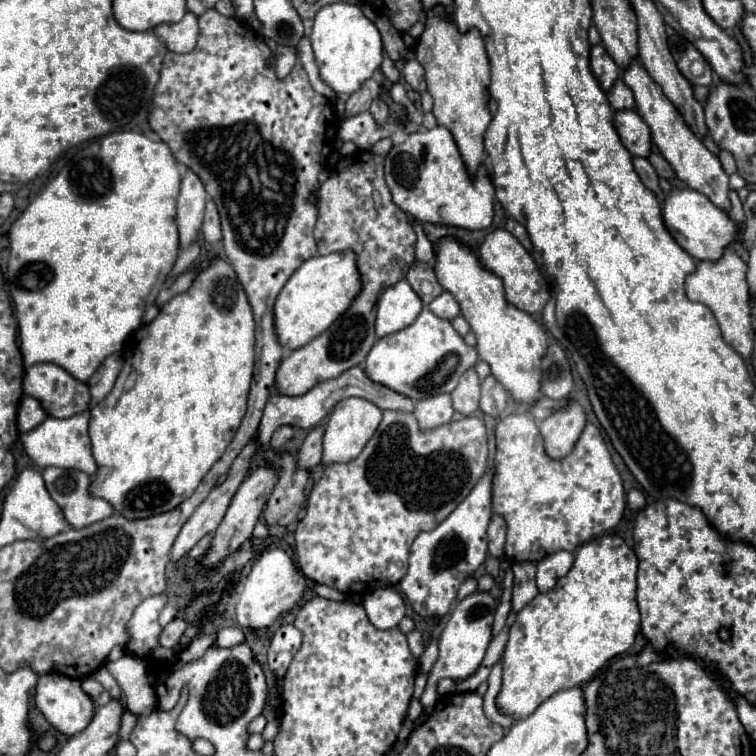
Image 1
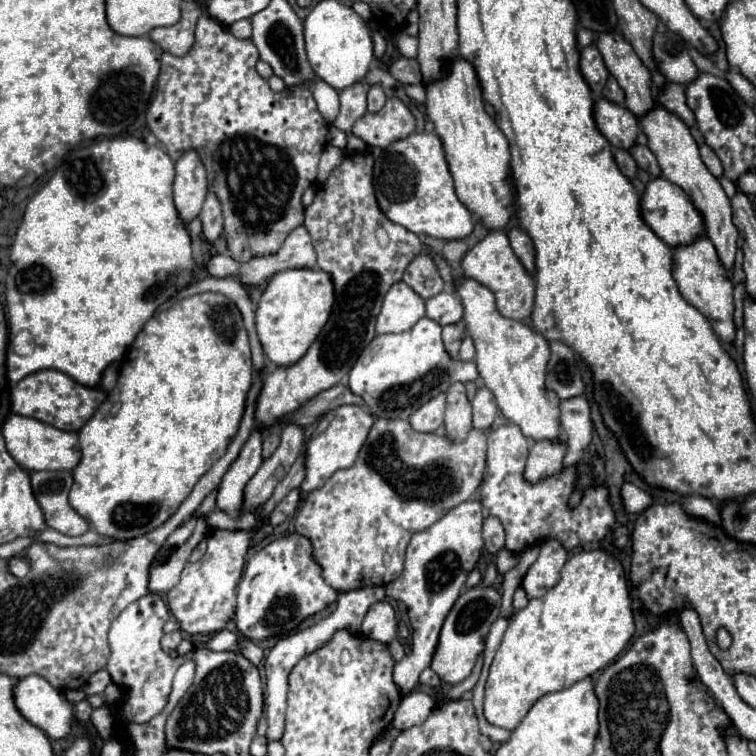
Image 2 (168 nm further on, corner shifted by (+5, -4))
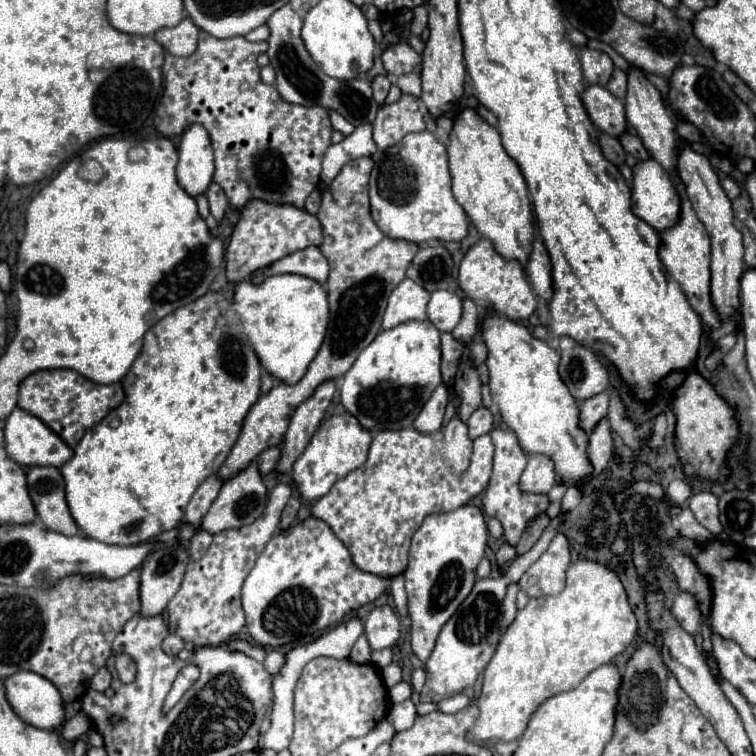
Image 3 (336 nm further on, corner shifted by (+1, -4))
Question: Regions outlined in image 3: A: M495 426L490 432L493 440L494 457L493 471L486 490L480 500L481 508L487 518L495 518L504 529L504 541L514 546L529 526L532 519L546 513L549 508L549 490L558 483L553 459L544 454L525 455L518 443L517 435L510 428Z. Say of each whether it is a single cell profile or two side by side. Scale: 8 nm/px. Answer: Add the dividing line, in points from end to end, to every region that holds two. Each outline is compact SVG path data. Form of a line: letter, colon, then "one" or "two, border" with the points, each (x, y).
A: two, border (528, 456), (526, 465), (520, 474), (518, 486), (525, 492), (547, 494)

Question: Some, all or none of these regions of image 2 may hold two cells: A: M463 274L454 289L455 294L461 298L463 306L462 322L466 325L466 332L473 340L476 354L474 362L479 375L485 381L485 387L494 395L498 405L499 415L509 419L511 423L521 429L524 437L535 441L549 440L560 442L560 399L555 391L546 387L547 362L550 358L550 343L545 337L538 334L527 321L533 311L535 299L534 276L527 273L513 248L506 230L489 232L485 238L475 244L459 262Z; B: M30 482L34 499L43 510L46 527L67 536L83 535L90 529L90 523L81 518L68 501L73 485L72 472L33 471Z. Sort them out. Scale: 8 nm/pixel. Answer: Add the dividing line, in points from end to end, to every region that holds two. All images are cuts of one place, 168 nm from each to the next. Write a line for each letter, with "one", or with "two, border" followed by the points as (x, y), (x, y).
A: two, border (461, 278), (469, 278), (485, 286), (493, 294), (495, 306), (504, 316), (526, 322)
B: one

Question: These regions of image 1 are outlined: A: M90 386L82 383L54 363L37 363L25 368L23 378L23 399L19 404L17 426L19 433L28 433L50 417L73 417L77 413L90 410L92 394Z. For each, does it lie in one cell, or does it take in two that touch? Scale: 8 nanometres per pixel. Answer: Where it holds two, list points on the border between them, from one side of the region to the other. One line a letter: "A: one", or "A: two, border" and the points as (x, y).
A: two, border (24, 395), (29, 394), (33, 396), (49, 415)

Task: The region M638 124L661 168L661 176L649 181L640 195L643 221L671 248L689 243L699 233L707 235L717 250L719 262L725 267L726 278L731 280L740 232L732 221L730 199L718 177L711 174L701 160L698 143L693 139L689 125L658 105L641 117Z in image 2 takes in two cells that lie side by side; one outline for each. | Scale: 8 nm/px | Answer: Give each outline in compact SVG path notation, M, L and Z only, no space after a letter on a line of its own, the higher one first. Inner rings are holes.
M658 105L654 106L648 115L641 117L638 124L639 130L647 136L649 150L655 154L659 168L661 168L661 176L677 187L681 187L697 209L698 214L701 214L704 235L707 235L710 242L713 243L719 262L722 267L725 267L726 278L731 280L740 232L732 221L730 199L725 194L718 177L711 174L701 160L698 143L693 139L689 125Z
M660 176L649 181L645 185L640 199L640 213L643 221L669 247L674 248L687 244L690 240L694 240L699 233L704 233L701 214L698 214L685 191L670 183L665 177Z

